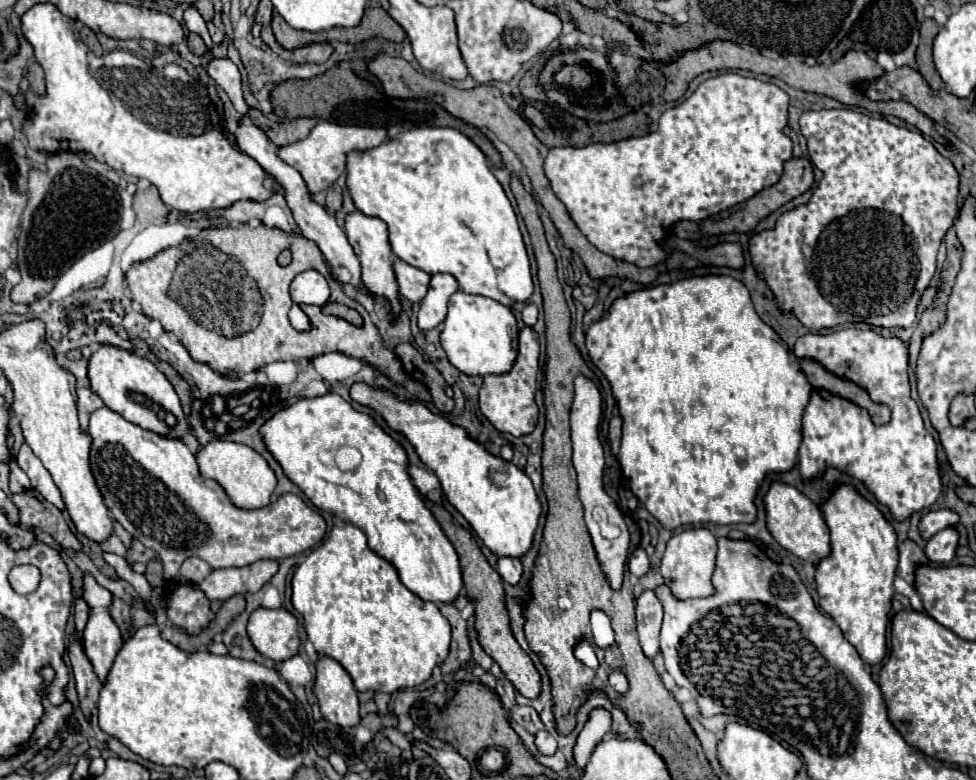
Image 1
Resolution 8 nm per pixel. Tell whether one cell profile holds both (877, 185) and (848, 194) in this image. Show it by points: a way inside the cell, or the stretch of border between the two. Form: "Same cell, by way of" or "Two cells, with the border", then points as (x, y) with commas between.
Same cell, by way of (867, 179), (855, 193)

